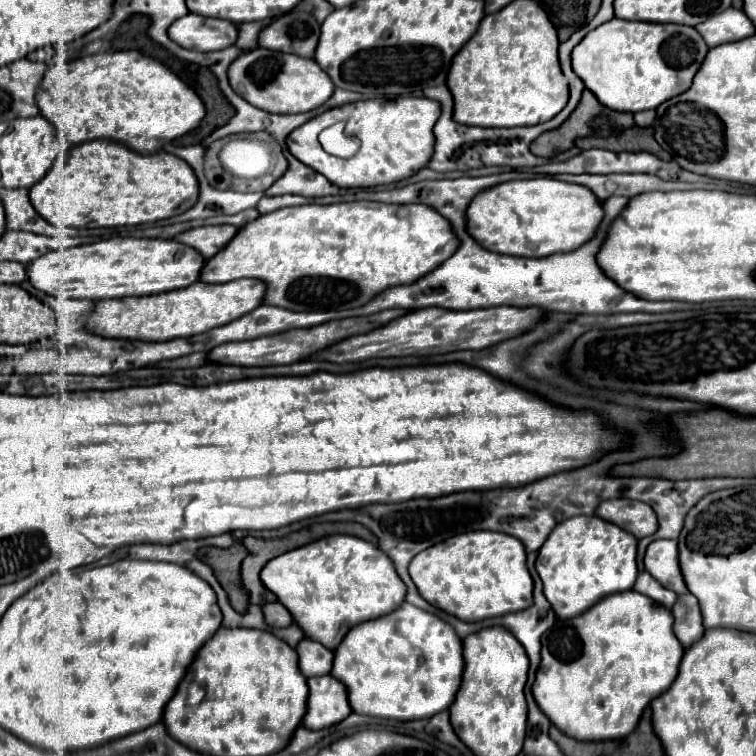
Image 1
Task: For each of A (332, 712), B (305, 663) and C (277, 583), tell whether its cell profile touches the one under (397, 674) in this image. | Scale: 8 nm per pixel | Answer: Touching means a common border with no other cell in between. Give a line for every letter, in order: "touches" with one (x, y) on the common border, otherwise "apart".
A: touches (346, 690)
B: touches (332, 662)
C: touches (366, 621)

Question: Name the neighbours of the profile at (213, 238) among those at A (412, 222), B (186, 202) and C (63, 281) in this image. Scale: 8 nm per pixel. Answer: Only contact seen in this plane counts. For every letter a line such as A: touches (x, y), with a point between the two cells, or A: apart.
A: touches (225, 246)
B: apart
C: touches (191, 246)

